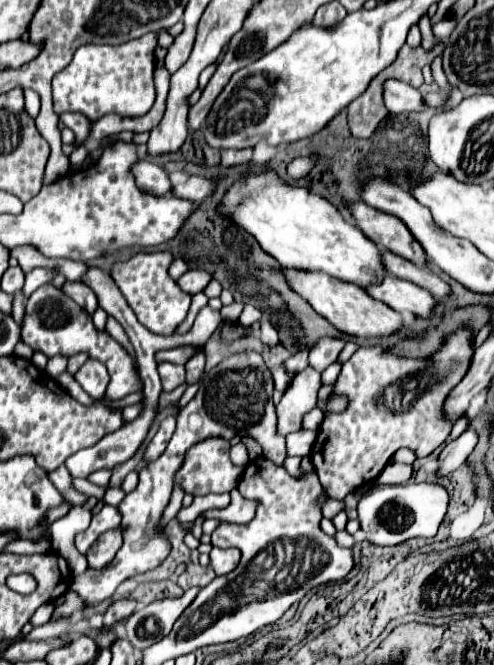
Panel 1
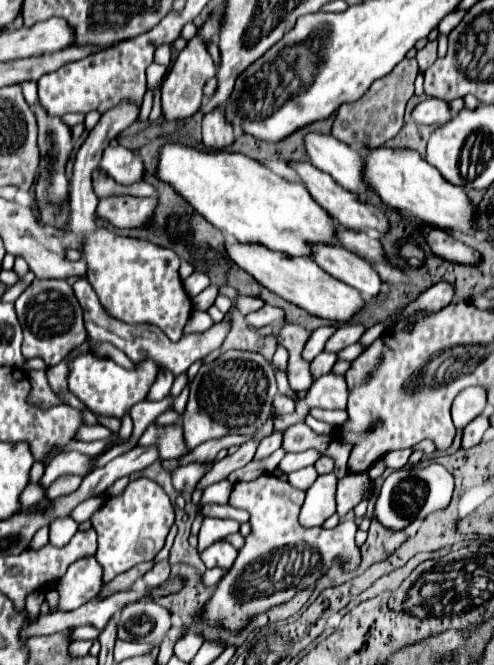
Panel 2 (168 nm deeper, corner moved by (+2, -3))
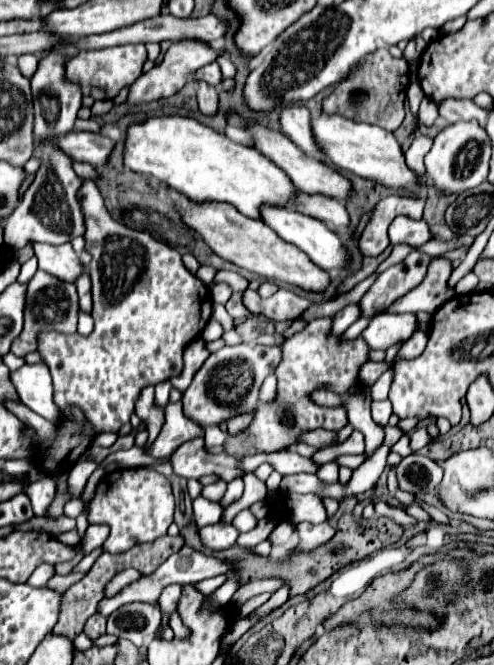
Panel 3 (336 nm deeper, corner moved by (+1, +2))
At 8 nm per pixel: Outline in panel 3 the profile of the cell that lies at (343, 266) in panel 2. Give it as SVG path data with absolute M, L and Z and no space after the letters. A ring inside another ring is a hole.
M265 205L265 207L261 207L261 221L265 225L269 225L283 241L287 241L287 243L299 247L301 251L305 251L305 255L309 255L309 259L313 259L313 263L319 265L325 271L337 269L337 267L345 267L349 263L349 253L347 253L347 249L343 249L343 243L337 237L337 233L331 231L319 219L313 219L309 215L291 211L287 207L269 207L269 205Z

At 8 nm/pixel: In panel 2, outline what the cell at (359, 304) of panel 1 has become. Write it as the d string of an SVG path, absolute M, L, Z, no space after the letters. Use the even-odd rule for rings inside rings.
M226 242L226 250L228 250L230 260L236 266L240 266L242 270L246 270L248 274L252 274L262 286L266 286L280 298L304 308L306 312L310 312L318 318L324 318L324 320L330 320L336 324L344 324L364 310L364 298L360 296L360 292L356 292L356 288L336 280L334 276L328 276L328 272L324 272L314 260L290 258L290 256L272 252L258 244Z

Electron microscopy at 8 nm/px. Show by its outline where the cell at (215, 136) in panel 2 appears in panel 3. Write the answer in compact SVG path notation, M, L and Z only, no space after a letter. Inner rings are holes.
M197 81L197 99L199 99L199 109L205 115L215 115L217 113L217 89L207 85L205 81Z

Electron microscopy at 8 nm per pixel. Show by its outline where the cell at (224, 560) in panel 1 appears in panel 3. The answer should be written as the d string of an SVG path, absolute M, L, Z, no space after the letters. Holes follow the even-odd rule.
M219 521L219 523L213 523L213 525L201 527L199 535L201 535L201 541L203 541L205 547L209 547L213 551L223 551L237 541L239 531L235 529L233 523Z

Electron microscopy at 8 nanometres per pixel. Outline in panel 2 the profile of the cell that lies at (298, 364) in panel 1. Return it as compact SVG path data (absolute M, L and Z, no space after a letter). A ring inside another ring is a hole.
M318 328L318 330L314 330L314 332L310 334L310 338L308 338L308 344L304 346L304 352L302 352L304 360L312 362L312 360L324 350L324 344L326 344L328 336L332 336L334 330L336 330L336 328Z

